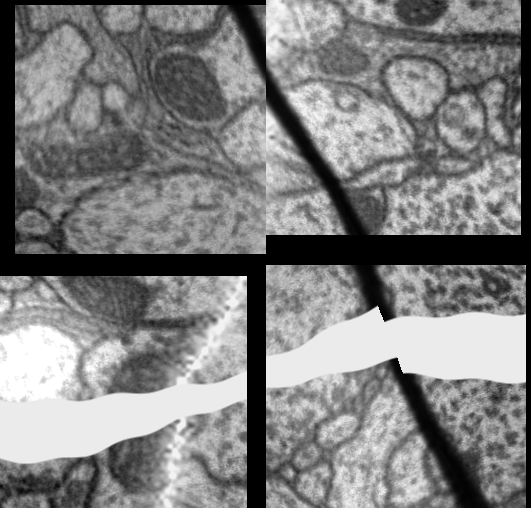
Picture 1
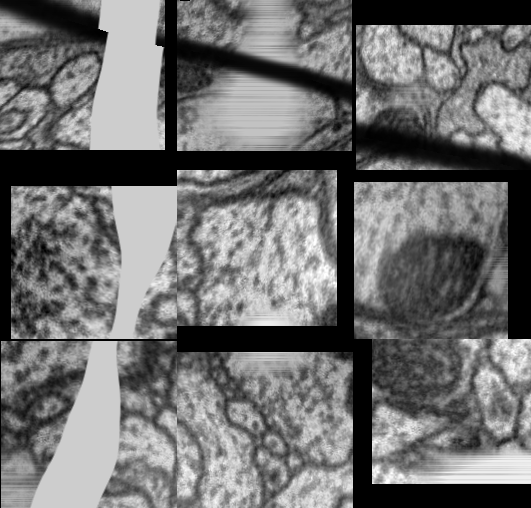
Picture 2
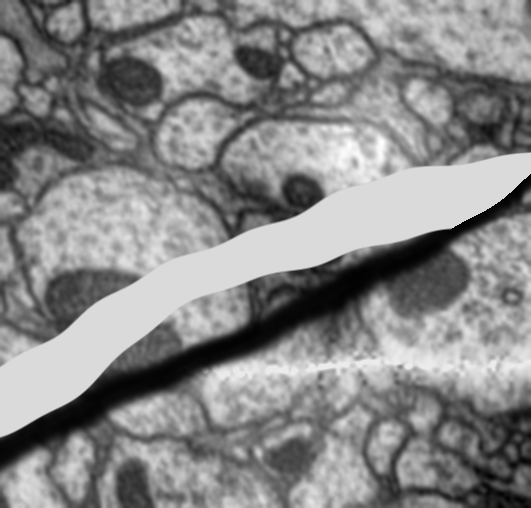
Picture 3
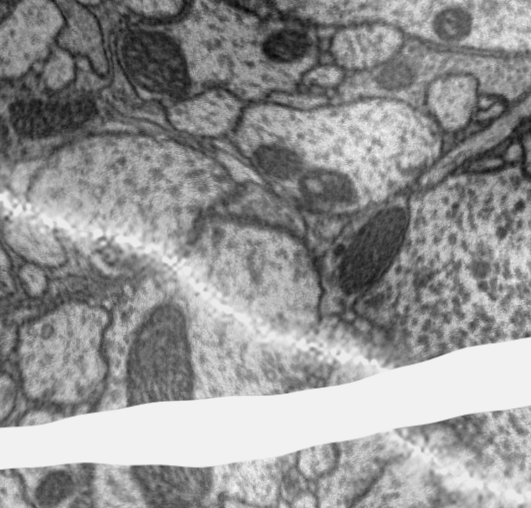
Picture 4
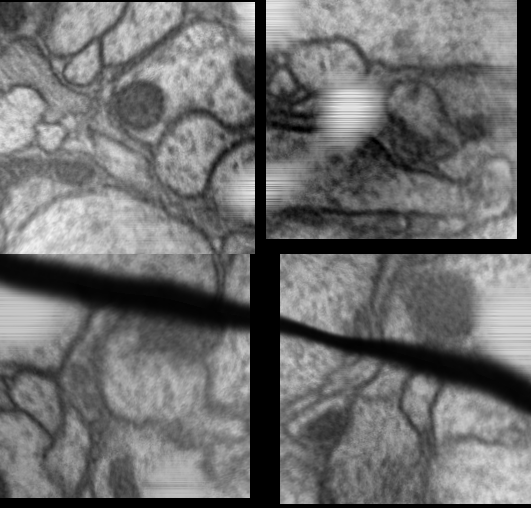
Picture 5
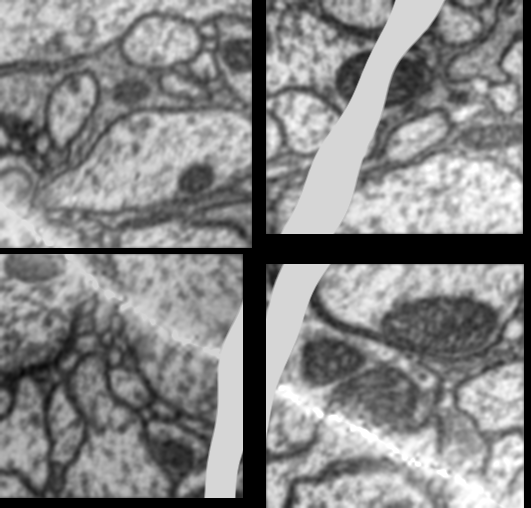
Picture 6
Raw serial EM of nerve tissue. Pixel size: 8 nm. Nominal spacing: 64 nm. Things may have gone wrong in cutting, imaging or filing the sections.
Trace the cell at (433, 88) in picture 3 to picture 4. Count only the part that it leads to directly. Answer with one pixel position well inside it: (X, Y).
(453, 99)

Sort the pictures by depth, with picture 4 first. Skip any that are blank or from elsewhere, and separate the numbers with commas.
4, 1, 2, 6, 5, 3

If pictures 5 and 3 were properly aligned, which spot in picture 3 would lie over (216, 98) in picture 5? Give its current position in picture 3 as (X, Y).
(222, 84)

